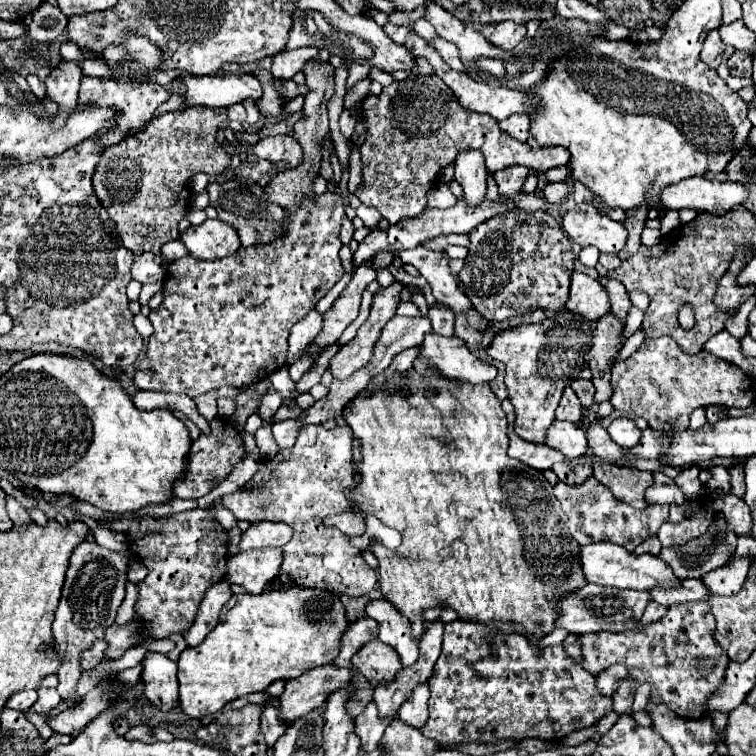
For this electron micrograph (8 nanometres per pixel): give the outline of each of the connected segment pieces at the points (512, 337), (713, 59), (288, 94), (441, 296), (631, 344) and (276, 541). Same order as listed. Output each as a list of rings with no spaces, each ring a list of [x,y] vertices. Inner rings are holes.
[[[564,310],[564,312],[556,312],[550,314],[542,324],[522,324],[516,328],[508,328],[506,332],[500,330],[494,340],[490,342],[490,346],[486,348],[490,358],[496,358],[500,362],[504,362],[506,366],[506,388],[508,388],[508,398],[514,406],[516,412],[516,434],[528,442],[544,442],[546,438],[546,430],[554,420],[554,410],[560,402],[560,394],[566,388],[566,384],[570,382],[572,374],[576,372],[578,360],[586,360],[586,354],[590,352],[590,324],[588,320],[584,320],[582,316]]]
[[[710,30],[706,40],[704,40],[704,48],[702,48],[702,54],[700,54],[700,60],[710,66],[710,68],[718,68],[720,64],[726,64],[728,58],[734,54],[734,46],[726,46],[722,40],[720,40],[720,34],[718,30]]]
[[[284,80],[284,86],[282,86],[282,88],[276,86],[276,90],[278,90],[278,94],[280,94],[286,102],[292,100],[294,96],[298,96],[298,94],[306,94],[306,92],[308,92],[306,86],[296,86],[292,80]]]
[[[418,246],[414,250],[402,250],[400,258],[406,264],[412,264],[418,268],[418,272],[432,286],[432,294],[438,302],[448,304],[454,310],[454,314],[464,314],[472,328],[482,330],[482,332],[488,328],[488,320],[482,314],[474,312],[466,294],[458,290],[456,280],[448,268],[450,258],[446,252],[436,252],[436,250],[430,250],[426,246]]]
[[[639,329],[626,341],[626,343],[620,350],[615,362],[629,357],[636,350],[638,350],[642,342],[644,342],[644,333]]]
[[[256,522],[246,532],[242,532],[242,540],[238,548],[242,552],[254,548],[278,548],[284,546],[292,536],[290,526],[280,522]]]

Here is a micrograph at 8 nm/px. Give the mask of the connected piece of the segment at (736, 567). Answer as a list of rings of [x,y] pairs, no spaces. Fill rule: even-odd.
[[[738,558],[730,566],[722,566],[704,574],[702,582],[706,584],[710,594],[726,594],[726,596],[736,594],[746,580],[748,566],[750,558]]]

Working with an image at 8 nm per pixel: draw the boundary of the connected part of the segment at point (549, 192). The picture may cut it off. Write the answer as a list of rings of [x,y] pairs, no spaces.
[[[562,182],[548,184],[544,190],[544,198],[548,202],[564,202],[566,200],[566,184],[562,184]]]

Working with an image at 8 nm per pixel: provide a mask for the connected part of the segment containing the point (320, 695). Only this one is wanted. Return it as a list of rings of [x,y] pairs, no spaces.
[[[322,666],[308,670],[298,678],[286,680],[286,688],[278,698],[280,718],[290,724],[296,718],[306,716],[308,710],[324,706],[326,696],[330,692],[336,692],[338,688],[346,688],[352,674],[352,668]]]

